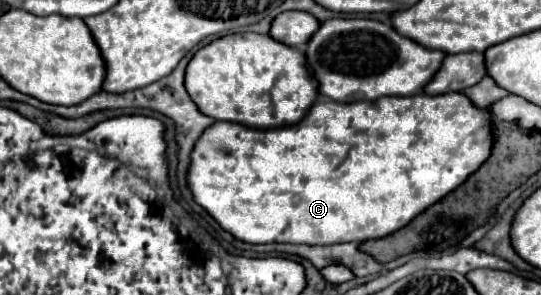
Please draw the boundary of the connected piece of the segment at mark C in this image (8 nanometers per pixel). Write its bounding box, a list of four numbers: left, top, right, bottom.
[189,93,495,245]

